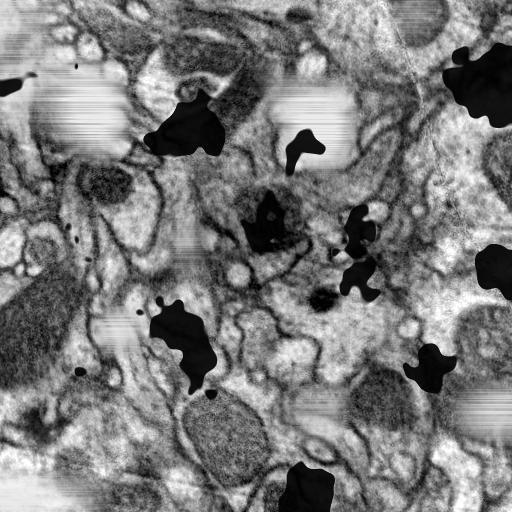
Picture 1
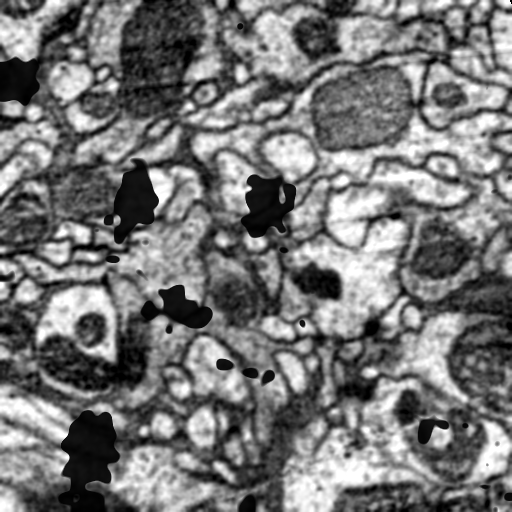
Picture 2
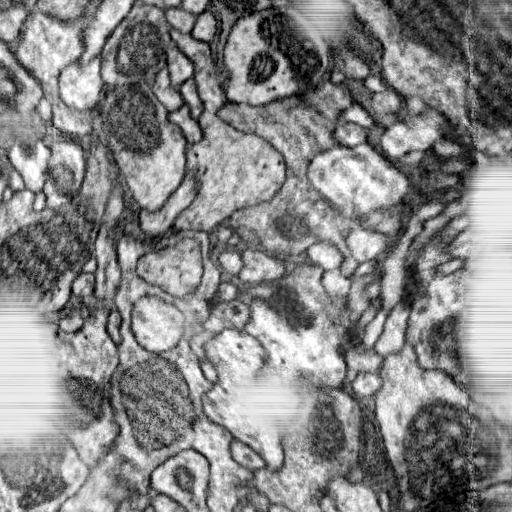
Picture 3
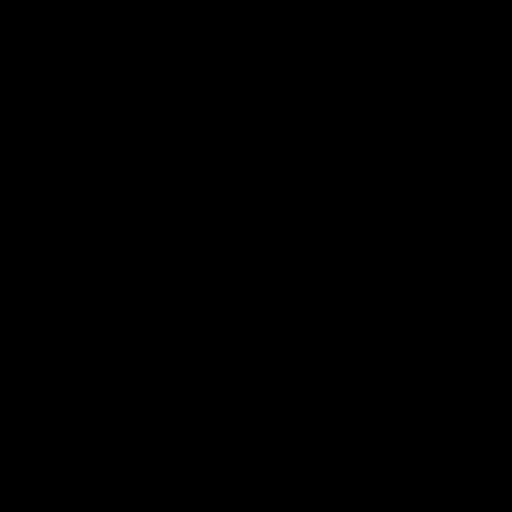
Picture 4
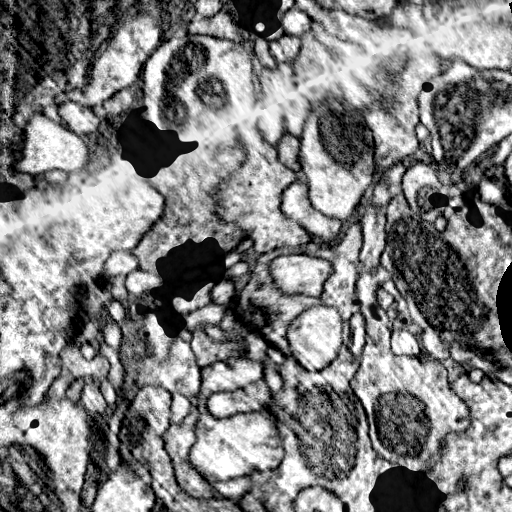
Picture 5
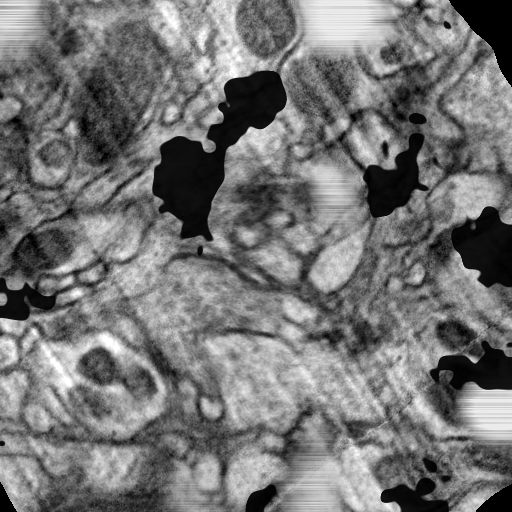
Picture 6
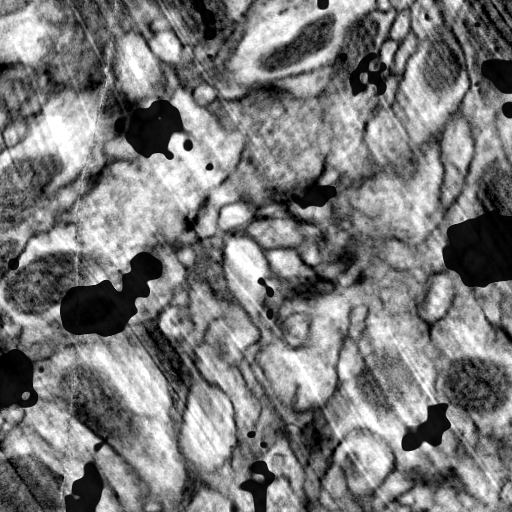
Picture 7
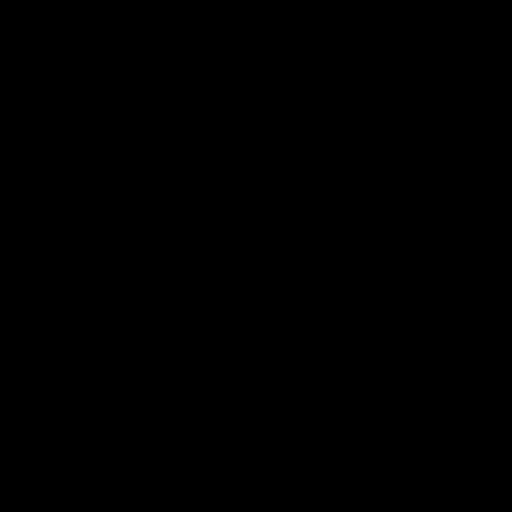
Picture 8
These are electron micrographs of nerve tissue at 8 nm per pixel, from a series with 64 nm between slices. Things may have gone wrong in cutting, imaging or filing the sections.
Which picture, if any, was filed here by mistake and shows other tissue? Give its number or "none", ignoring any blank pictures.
none

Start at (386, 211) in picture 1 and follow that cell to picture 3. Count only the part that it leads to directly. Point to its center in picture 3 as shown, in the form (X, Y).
(367, 247)

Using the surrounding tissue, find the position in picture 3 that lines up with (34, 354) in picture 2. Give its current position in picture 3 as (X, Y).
(264, 7)

